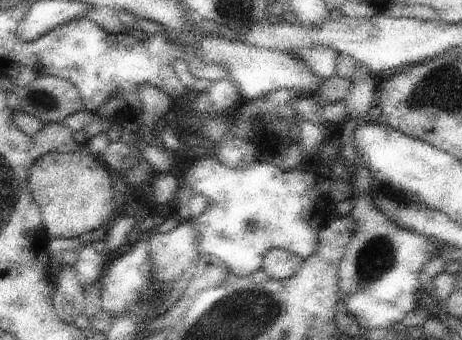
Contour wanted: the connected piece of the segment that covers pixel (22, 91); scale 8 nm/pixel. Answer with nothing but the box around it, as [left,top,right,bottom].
[17,76,83,123]

